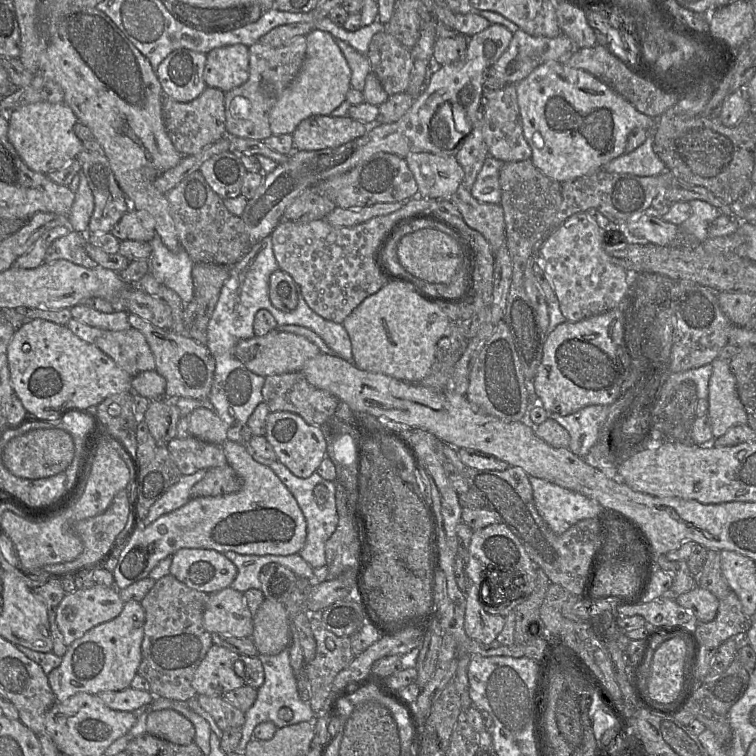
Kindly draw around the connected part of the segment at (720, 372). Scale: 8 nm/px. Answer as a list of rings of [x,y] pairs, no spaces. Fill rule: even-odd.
[[[715,359],[708,384],[708,417],[714,438],[724,435],[731,427],[747,424],[747,413],[739,398],[730,360]]]

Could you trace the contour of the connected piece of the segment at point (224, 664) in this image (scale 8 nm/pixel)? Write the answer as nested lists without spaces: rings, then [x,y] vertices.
[[[213,644],[192,679],[197,695],[223,697],[227,692],[244,686],[243,679],[233,669],[239,658],[239,654]]]

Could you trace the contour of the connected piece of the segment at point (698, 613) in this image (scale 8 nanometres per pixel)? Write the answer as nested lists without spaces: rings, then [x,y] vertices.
[[[700,586],[695,587],[687,593],[681,594],[675,601],[678,605],[693,614],[695,623],[712,621],[719,607],[719,599],[710,591]]]

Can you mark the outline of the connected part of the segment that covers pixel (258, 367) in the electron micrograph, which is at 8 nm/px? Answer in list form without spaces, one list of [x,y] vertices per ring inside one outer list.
[[[271,330],[262,337],[241,340],[237,343],[235,357],[252,373],[267,377],[301,371],[304,364],[321,352],[316,344],[307,338],[290,332]]]

